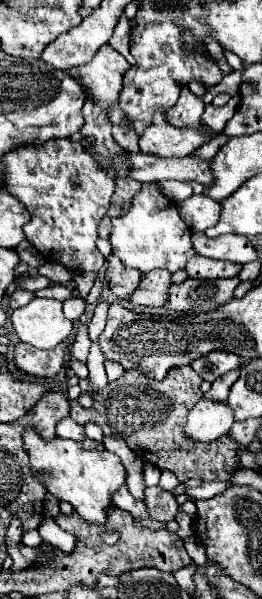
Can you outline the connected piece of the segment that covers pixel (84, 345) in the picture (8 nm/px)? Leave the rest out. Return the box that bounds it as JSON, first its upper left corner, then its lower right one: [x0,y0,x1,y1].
[71,325,91,363]

